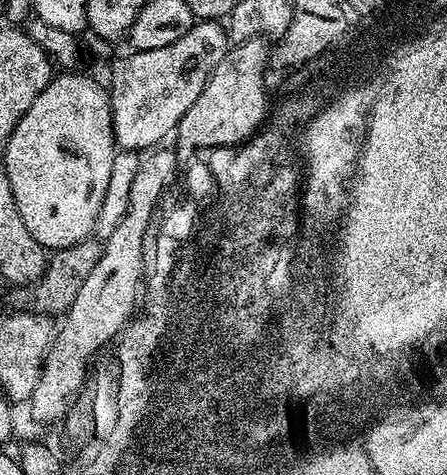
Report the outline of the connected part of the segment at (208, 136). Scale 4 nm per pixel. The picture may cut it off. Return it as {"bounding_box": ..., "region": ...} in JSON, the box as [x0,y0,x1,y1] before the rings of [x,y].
{"bounding_box":[174,35,270,149],"region":[[[253,35],[248,41],[233,44],[228,53],[214,67],[202,95],[190,103],[190,111],[182,115],[174,130],[179,144],[188,149],[237,146],[247,141],[262,125],[270,112],[270,99],[264,90],[264,60],[268,57],[269,42]]]}

